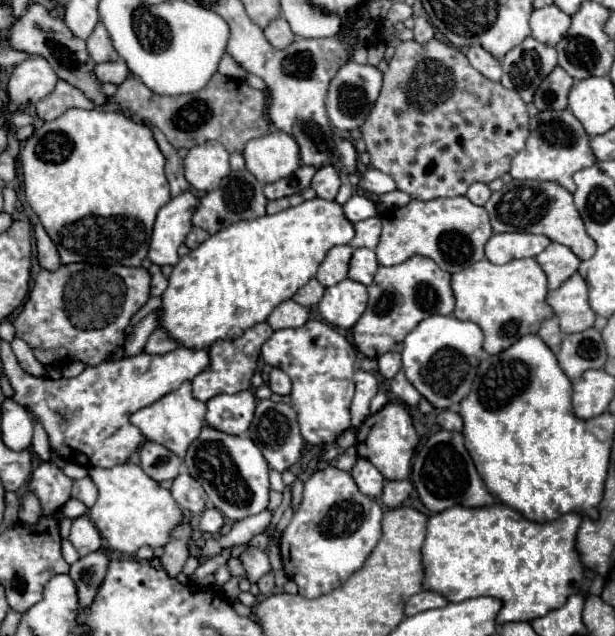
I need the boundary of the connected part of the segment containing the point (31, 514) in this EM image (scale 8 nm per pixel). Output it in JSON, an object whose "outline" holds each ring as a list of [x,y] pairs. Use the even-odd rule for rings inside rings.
{"outline":[[[27,491],[21,499],[21,511],[19,511],[19,519],[21,523],[27,523],[27,525],[37,525],[41,517],[41,505],[39,505],[39,499]]]}

